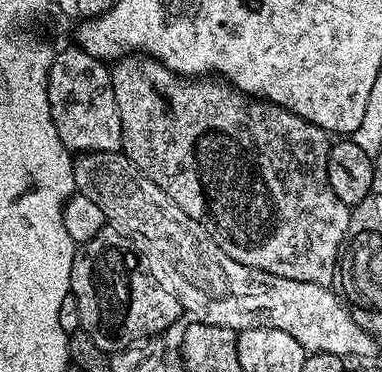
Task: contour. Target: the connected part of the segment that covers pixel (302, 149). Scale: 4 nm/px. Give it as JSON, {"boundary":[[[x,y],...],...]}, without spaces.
{"boundary":[[[126,55],[112,66],[111,72],[117,114],[121,120],[121,149],[129,161],[135,163],[135,167],[139,167],[139,171],[143,171],[143,175],[147,179],[151,179],[151,183],[160,187],[187,215],[203,219],[203,224],[215,239],[215,243],[219,243],[219,247],[223,247],[223,251],[227,251],[227,255],[231,255],[231,259],[252,269],[279,275],[283,279],[295,279],[303,283],[315,283],[326,287],[334,284],[335,274],[339,269],[341,245],[347,235],[351,209],[350,206],[341,202],[339,195],[335,195],[335,191],[331,191],[331,183],[327,183],[330,134],[315,123],[295,115],[275,103],[248,97],[240,89],[235,89],[228,83],[222,83],[217,79],[189,80],[180,77],[153,57]]]}

